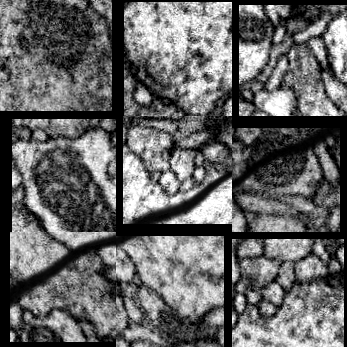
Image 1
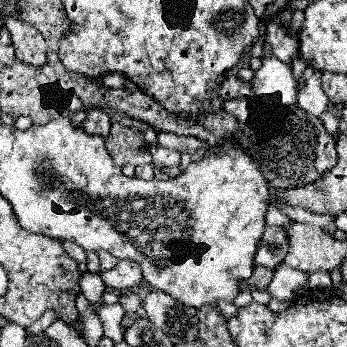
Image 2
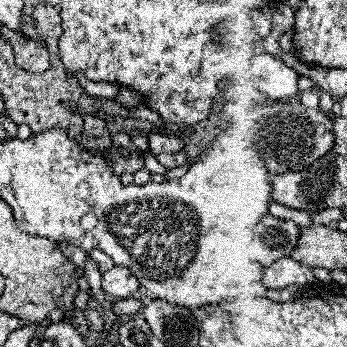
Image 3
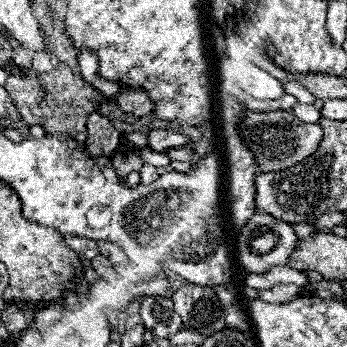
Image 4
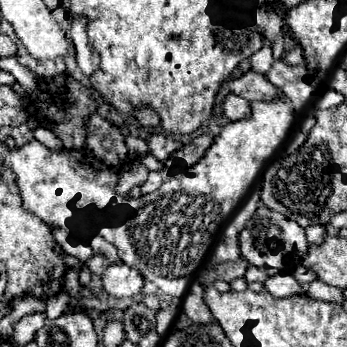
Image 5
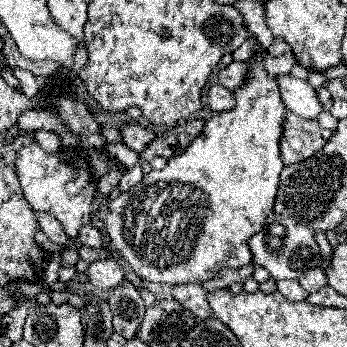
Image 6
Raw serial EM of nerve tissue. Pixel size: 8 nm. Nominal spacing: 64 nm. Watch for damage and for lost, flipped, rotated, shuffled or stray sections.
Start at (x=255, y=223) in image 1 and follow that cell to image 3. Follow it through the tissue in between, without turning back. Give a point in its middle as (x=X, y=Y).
(x=319, y=246)

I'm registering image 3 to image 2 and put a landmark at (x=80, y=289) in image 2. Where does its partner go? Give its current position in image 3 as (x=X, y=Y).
(x=80, y=296)

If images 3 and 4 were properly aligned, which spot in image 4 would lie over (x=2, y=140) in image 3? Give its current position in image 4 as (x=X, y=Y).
(x=12, y=136)

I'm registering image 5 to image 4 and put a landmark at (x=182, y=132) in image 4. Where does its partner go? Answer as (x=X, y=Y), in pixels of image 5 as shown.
(x=183, y=138)

